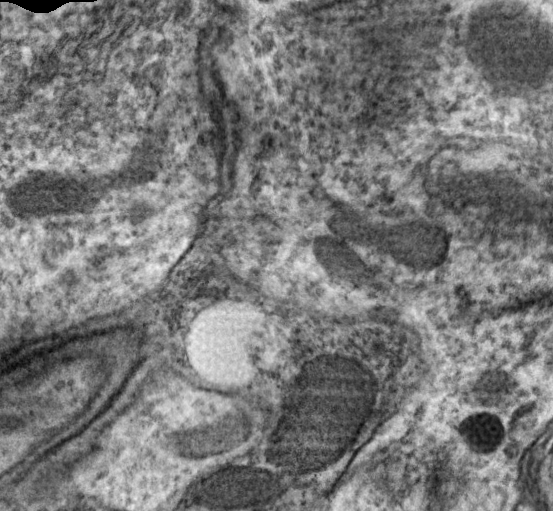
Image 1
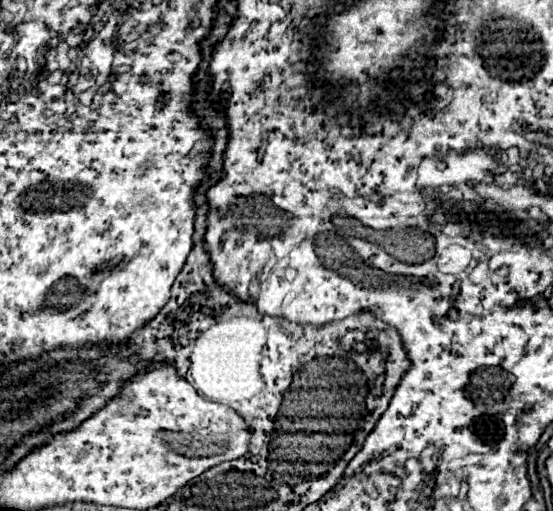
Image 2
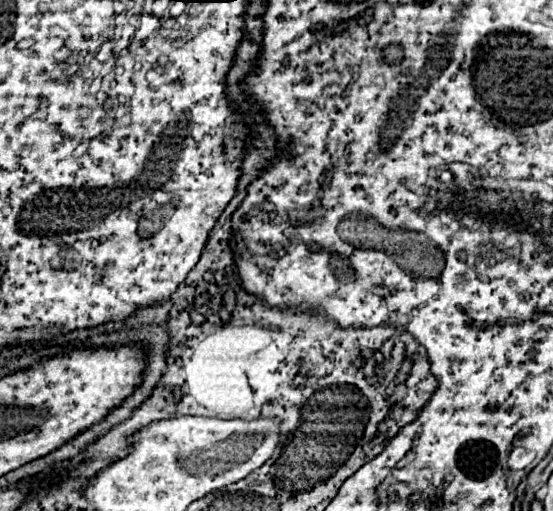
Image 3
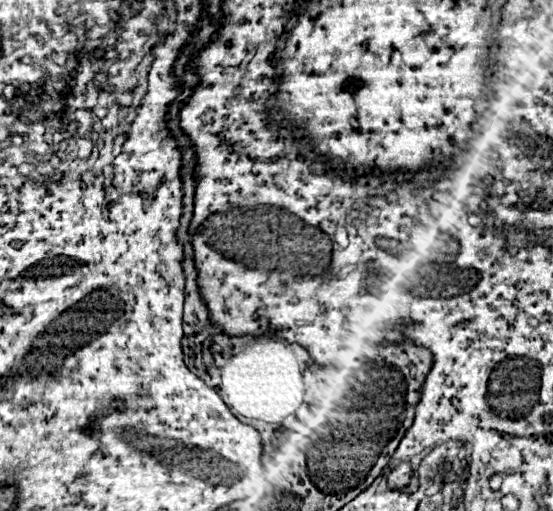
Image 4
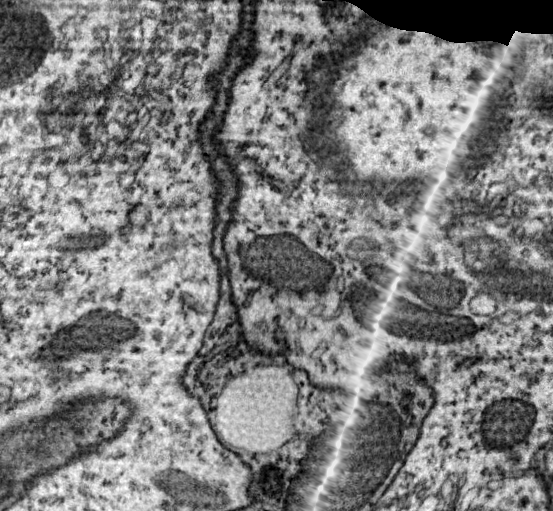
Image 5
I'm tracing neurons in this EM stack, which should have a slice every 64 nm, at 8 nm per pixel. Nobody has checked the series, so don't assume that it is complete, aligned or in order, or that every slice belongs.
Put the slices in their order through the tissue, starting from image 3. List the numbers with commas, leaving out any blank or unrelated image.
3, 1, 2, 5, 4

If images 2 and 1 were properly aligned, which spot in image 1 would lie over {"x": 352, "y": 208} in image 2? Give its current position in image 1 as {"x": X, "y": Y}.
{"x": 354, "y": 216}

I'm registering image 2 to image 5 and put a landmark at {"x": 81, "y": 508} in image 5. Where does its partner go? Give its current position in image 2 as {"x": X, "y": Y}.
{"x": 67, "y": 467}

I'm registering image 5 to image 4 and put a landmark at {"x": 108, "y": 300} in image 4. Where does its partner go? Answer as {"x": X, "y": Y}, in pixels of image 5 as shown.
{"x": 114, "y": 322}

